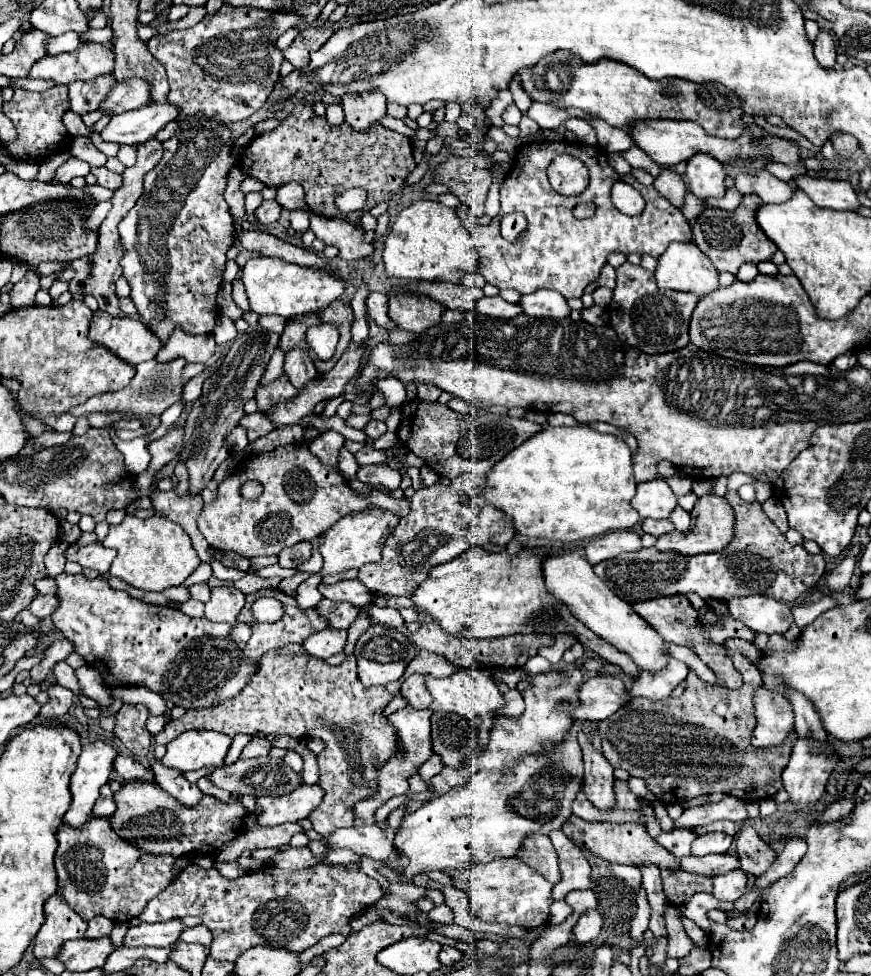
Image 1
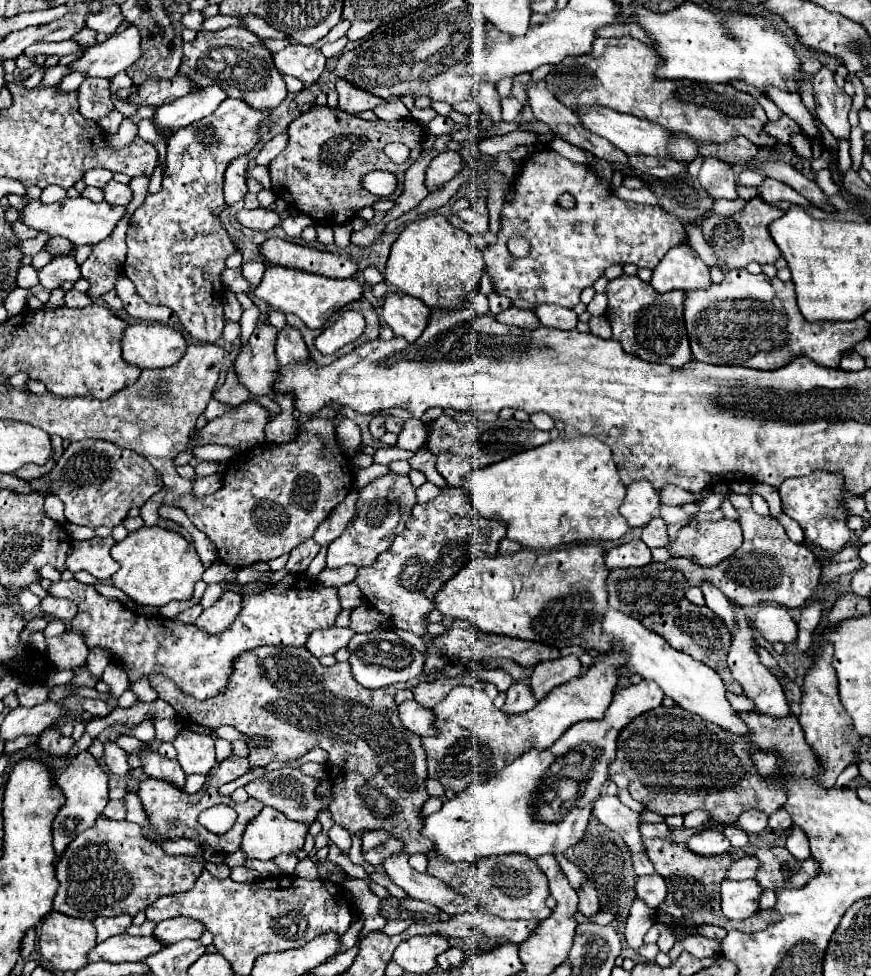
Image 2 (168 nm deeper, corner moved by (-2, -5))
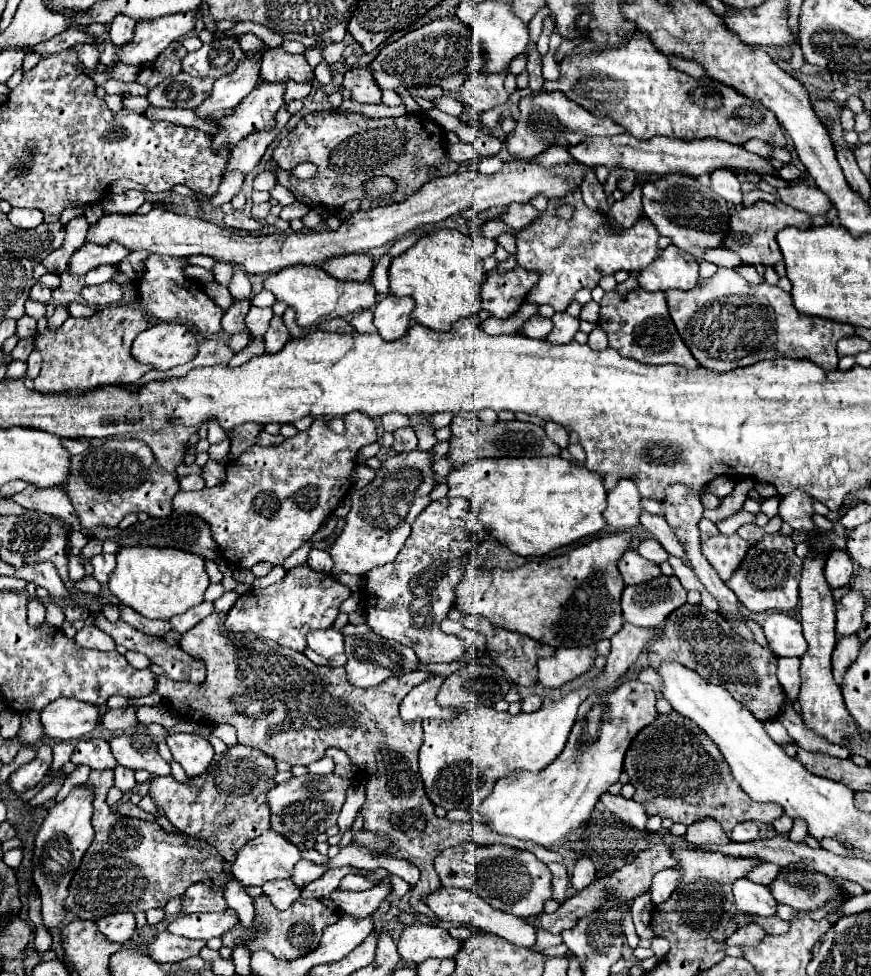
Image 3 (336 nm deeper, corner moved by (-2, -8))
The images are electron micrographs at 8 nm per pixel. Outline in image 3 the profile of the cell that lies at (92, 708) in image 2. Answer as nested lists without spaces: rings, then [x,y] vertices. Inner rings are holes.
[[[118,708],[118,710],[106,710],[102,716],[102,726],[108,730],[130,730],[138,724],[136,708]]]

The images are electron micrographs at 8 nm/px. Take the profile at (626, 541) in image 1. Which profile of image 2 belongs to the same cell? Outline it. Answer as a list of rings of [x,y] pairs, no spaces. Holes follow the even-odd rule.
[[[630,541],[618,547],[612,547],[604,553],[604,563],[608,569],[614,567],[642,567],[652,561],[650,549],[644,541]]]

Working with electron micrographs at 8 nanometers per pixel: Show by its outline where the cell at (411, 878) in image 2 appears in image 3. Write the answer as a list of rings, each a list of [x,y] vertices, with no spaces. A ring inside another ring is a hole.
[[[440,890],[440,894],[434,894],[432,898],[428,898],[428,906],[432,906],[434,914],[444,920],[444,922],[454,922],[454,924],[462,924],[462,926],[474,926],[482,932],[492,932],[504,940],[508,940],[514,946],[524,946],[524,948],[532,948],[536,944],[536,930],[532,928],[532,924],[528,924],[524,918],[516,918],[508,912],[500,912],[490,908],[484,900],[480,900],[476,894],[472,894],[470,890]]]

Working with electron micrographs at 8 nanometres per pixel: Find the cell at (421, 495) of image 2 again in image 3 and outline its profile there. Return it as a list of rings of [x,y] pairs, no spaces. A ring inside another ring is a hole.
[[[556,456],[556,458],[482,458],[482,460],[472,460],[472,462],[466,462],[459,468],[454,468],[450,474],[446,477],[448,484],[448,497],[462,497],[466,498],[470,502],[470,512],[478,518],[478,522],[482,524],[482,528],[494,536],[500,544],[504,544],[508,550],[512,550],[514,554],[518,556],[544,556],[560,546],[566,546],[566,544],[572,544],[584,536],[590,536],[590,534],[596,534],[600,530],[606,528],[606,522],[604,522],[604,516],[602,512],[606,510],[606,490],[600,482],[600,476],[592,474],[586,466],[574,466],[570,464],[568,460],[564,460],[562,456]]]

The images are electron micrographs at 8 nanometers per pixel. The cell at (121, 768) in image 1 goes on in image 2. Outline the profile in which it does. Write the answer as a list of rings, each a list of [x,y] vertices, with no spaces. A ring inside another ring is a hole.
[[[116,743],[104,745],[104,765],[110,769],[110,773],[126,777],[130,773],[130,765],[126,761],[126,751],[120,749]]]

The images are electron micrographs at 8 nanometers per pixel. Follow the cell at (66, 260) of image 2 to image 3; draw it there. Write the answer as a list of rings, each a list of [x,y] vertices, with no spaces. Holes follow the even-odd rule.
[[[86,242],[78,252],[70,258],[70,272],[74,278],[84,276],[90,268],[96,268],[100,264],[120,264],[124,256],[128,256],[130,250],[126,246],[120,246],[118,242],[108,244],[92,244]]]

